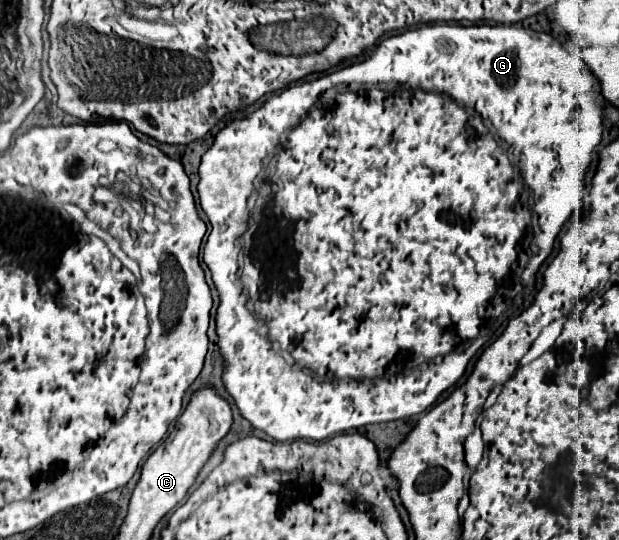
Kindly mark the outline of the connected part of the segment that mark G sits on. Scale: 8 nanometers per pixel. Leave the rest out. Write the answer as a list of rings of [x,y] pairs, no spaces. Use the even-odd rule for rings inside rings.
[[[436,23],[427,24],[427,26],[419,26],[419,28],[413,28],[413,30],[405,30],[403,34],[395,34],[395,36],[383,38],[383,40],[377,44],[375,52],[369,54],[365,60],[355,62],[355,64],[351,64],[351,66],[347,66],[347,68],[343,68],[343,70],[337,70],[337,72],[333,72],[333,74],[325,74],[325,76],[321,76],[321,78],[317,78],[317,80],[289,86],[289,88],[285,88],[283,92],[273,94],[271,98],[267,98],[267,100],[261,104],[261,108],[257,108],[255,112],[251,112],[249,116],[229,120],[229,122],[225,124],[225,128],[221,128],[221,130],[217,132],[213,146],[203,154],[203,160],[201,160],[201,166],[199,166],[199,178],[201,178],[201,180],[199,180],[197,190],[199,190],[201,208],[203,208],[203,212],[207,214],[209,222],[211,222],[211,226],[213,226],[213,230],[211,230],[211,234],[209,234],[209,238],[207,238],[207,246],[205,246],[203,260],[205,260],[205,264],[209,266],[209,270],[213,272],[213,282],[215,282],[215,288],[217,288],[219,298],[221,298],[221,304],[219,304],[217,314],[215,314],[217,336],[219,336],[219,342],[217,342],[217,344],[219,344],[219,352],[221,352],[221,358],[223,358],[223,376],[221,376],[221,378],[223,378],[225,390],[227,390],[227,392],[231,394],[231,398],[235,400],[235,406],[239,408],[241,416],[243,416],[245,420],[249,420],[249,422],[253,424],[253,428],[263,430],[267,436],[275,438],[277,442],[301,440],[301,438],[303,438],[303,440],[321,442],[321,440],[327,440],[327,438],[331,438],[331,436],[335,436],[335,434],[343,434],[343,432],[347,432],[347,430],[351,430],[351,428],[361,428],[361,426],[367,426],[367,424],[391,422],[391,420],[401,420],[401,418],[409,418],[409,416],[421,414],[421,412],[427,410],[447,388],[451,388],[453,384],[457,384],[459,378],[465,374],[469,360],[471,360],[478,350],[482,348],[482,346],[479,347],[479,334],[481,334],[481,330],[483,330],[485,326],[491,326],[495,320],[497,321],[496,323],[502,324],[506,319],[510,318],[506,316],[506,313],[502,316],[501,314],[507,312],[507,310],[511,308],[511,304],[513,304],[513,298],[519,296],[519,294],[523,292],[521,274],[523,274],[523,282],[525,282],[525,294],[531,294],[531,290],[535,288],[535,274],[537,274],[539,266],[545,262],[545,258],[553,252],[555,238],[559,236],[563,224],[567,222],[570,215],[573,216],[573,212],[582,212],[584,210],[585,200],[583,200],[583,196],[585,194],[585,184],[583,184],[583,178],[585,178],[585,172],[587,172],[587,168],[589,168],[593,156],[599,154],[601,142],[603,142],[601,106],[599,106],[599,104],[603,104],[601,86],[599,86],[597,78],[589,72],[589,66],[581,60],[579,52],[573,48],[573,44],[571,44],[570,41],[564,41],[562,44],[550,34],[533,32],[533,30],[525,30],[525,28],[517,28],[515,25],[483,23],[479,24],[479,26],[476,26],[476,24],[463,26],[459,23]],[[337,84],[373,84],[373,88],[353,88],[353,90],[347,88],[347,90],[341,90],[341,92],[335,92],[335,90],[333,90],[333,92],[329,92],[331,96],[327,96],[327,94],[325,94],[325,96],[319,96],[317,102],[313,104],[313,96],[317,96],[317,92],[321,92],[321,88],[329,88],[329,90],[331,90],[331,88],[337,86]],[[458,100],[459,102],[460,100],[470,100],[469,103],[474,110],[467,110],[465,106],[459,106],[459,104],[457,104]],[[485,122],[491,122],[493,128],[495,128],[495,132],[489,130]],[[261,166],[263,166],[263,170],[265,170],[265,174],[267,174],[267,176],[265,176],[265,178],[267,178],[265,182],[269,184],[269,190],[265,192],[265,196],[259,194],[259,198],[257,198],[257,208],[255,208],[257,214],[255,214],[255,212],[249,214],[249,210],[247,210],[247,198],[249,198],[249,194],[253,192],[253,180],[255,180],[255,176],[261,172]],[[533,208],[537,208],[539,214],[537,214],[535,220],[531,222],[531,218],[533,218]],[[250,263],[252,263],[255,268],[259,268],[259,276],[268,279],[263,280],[257,295],[256,293],[254,295],[254,300],[253,293],[250,294],[244,288],[240,278],[243,267],[248,269],[252,268]],[[272,293],[275,293],[275,296],[279,298],[279,300],[277,299],[275,302],[262,302],[262,296],[270,296]],[[251,302],[253,302],[253,308],[254,306],[261,306],[260,308],[263,308],[263,305],[266,306],[267,313],[264,313],[264,317],[259,317],[263,316],[263,313],[258,314],[255,310],[251,310]],[[275,338],[279,338],[281,346],[285,346],[285,348],[277,348]]]

